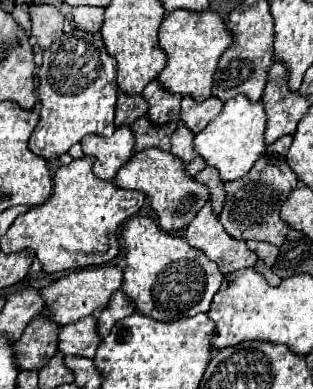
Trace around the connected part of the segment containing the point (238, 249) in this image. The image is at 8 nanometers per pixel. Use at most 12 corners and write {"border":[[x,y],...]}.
{"border":[[211,206],[185,228],[189,246],[217,262],[221,274],[257,262],[245,242],[225,234]]}

